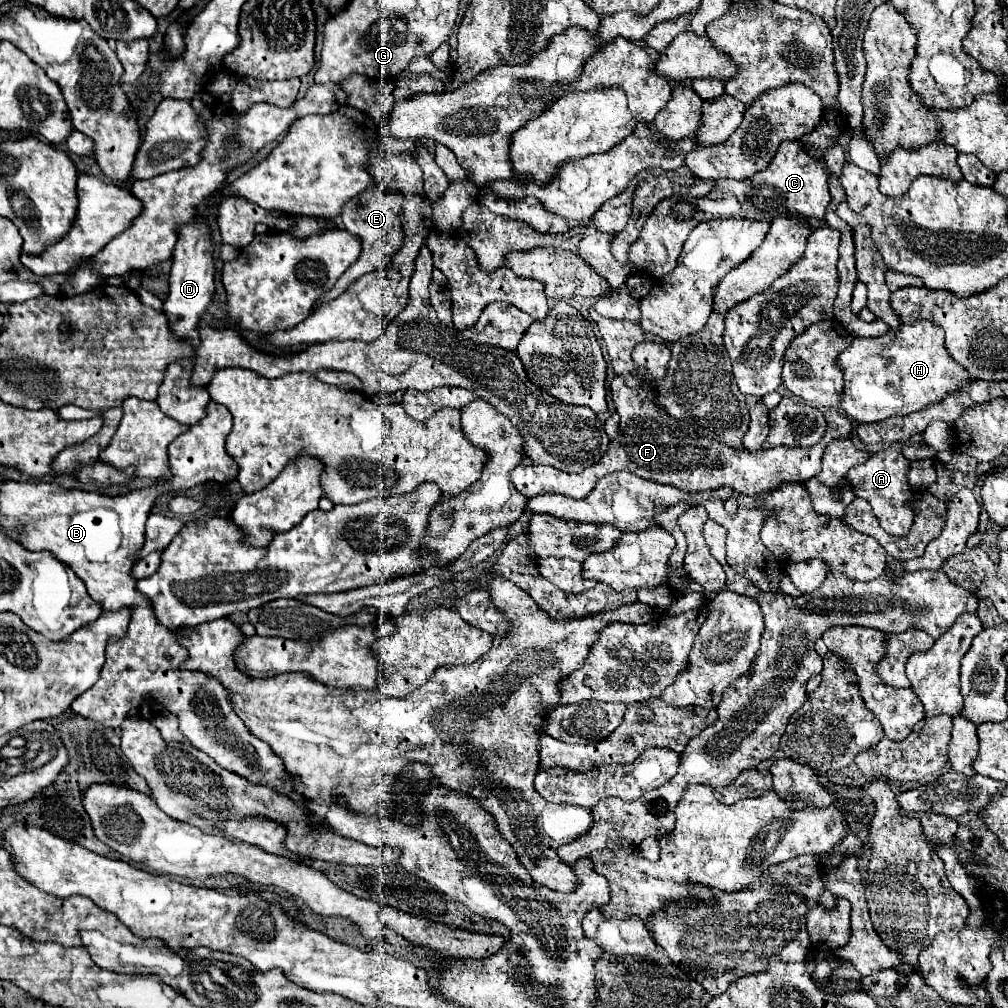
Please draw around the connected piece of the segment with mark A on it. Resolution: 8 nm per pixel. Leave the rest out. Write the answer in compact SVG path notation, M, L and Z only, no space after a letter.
M887 448L887 450L877 452L865 464L851 470L851 474L847 476L847 478L851 478L851 484L855 486L857 496L871 502L873 512L875 512L881 528L897 538L907 536L913 524L913 512L909 510L907 502L911 500L915 490L907 482L907 476L905 476L907 466L909 466L909 460L903 458L899 448Z

